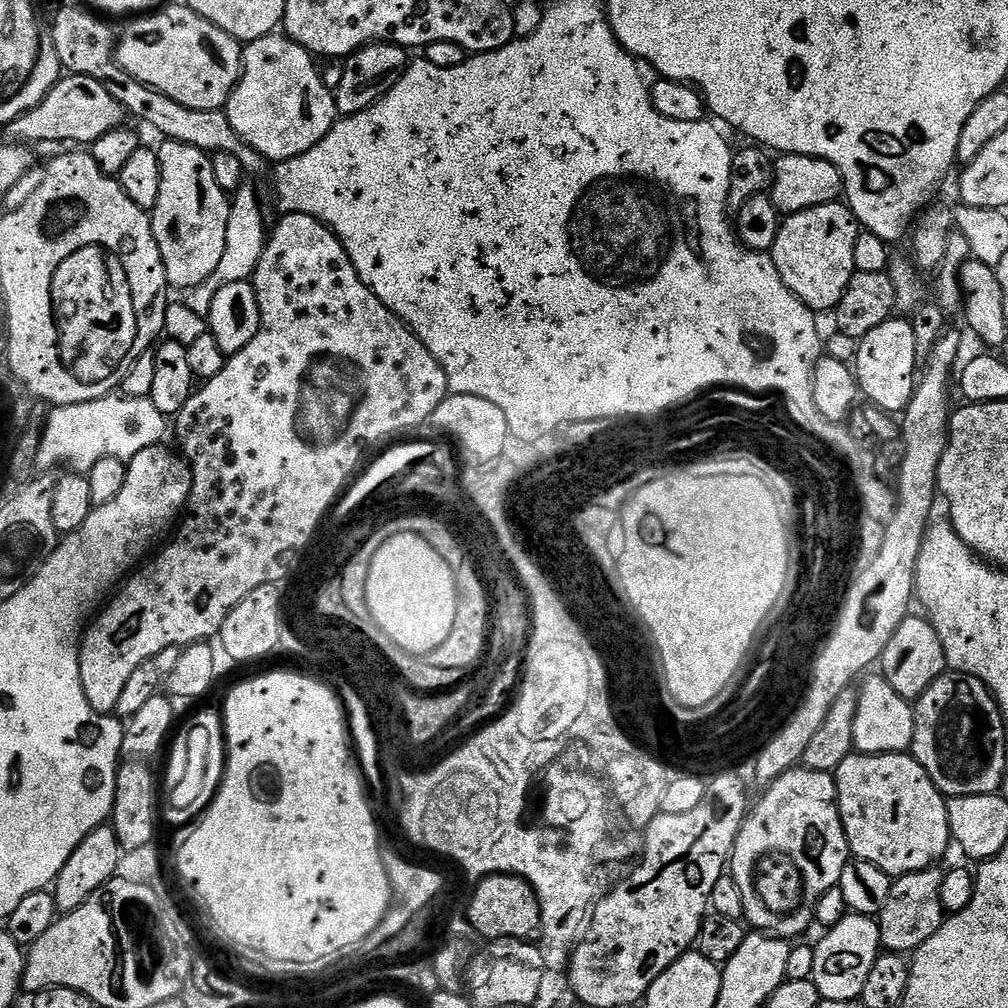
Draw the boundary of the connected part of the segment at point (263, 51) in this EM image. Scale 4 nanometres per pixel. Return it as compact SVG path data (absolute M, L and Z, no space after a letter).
M279 31L257 40L249 40L243 45L240 82L230 94L226 111L230 126L234 126L242 142L258 150L258 154L262 154L265 161L279 162L298 154L306 154L306 150L318 146L318 142L322 142L322 138L326 138L326 134L336 125L338 113L333 89L324 84L321 69L316 69L315 63L317 61L312 53Z

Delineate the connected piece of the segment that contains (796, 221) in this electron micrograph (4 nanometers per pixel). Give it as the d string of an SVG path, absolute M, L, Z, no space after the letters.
M833 202L807 208L801 212L793 212L783 217L778 238L770 249L774 266L778 266L778 274L782 274L782 282L797 296L807 308L817 314L835 309L836 303L846 294L846 286L850 286L850 278L856 272L854 264L854 246L862 229L852 209L844 202Z

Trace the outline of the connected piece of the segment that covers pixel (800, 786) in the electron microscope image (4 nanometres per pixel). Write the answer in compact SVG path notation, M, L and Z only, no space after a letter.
M797 766L791 768L786 774L782 774L775 782L767 785L763 789L764 797L760 801L751 805L750 811L744 818L744 824L740 828L739 834L732 847L730 857L730 874L734 882L738 882L738 890L742 890L742 906L744 907L744 920L757 932L763 932L769 936L781 938L793 938L800 936L808 927L813 927L816 915L816 903L826 894L826 890L837 887L842 878L842 870L847 866L850 859L848 850L848 839L842 826L840 808L836 805L836 781L831 772L816 772L812 768Z

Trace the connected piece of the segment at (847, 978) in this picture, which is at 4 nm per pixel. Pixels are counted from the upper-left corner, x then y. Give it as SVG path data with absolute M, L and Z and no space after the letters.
M845 914L836 925L827 929L823 933L824 937L820 941L815 941L814 947L814 970L811 981L820 992L821 1000L837 1000L846 1002L847 1000L859 1001L864 994L866 978L870 978L870 970L874 970L874 962L882 954L880 943L879 923L871 916L857 916L855 914Z

